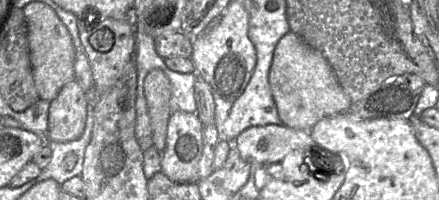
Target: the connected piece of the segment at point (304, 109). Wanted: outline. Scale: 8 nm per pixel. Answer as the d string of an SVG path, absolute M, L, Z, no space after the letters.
M291 31L275 48L269 84L281 124L289 128L309 130L319 120L347 112L352 105L326 59Z

